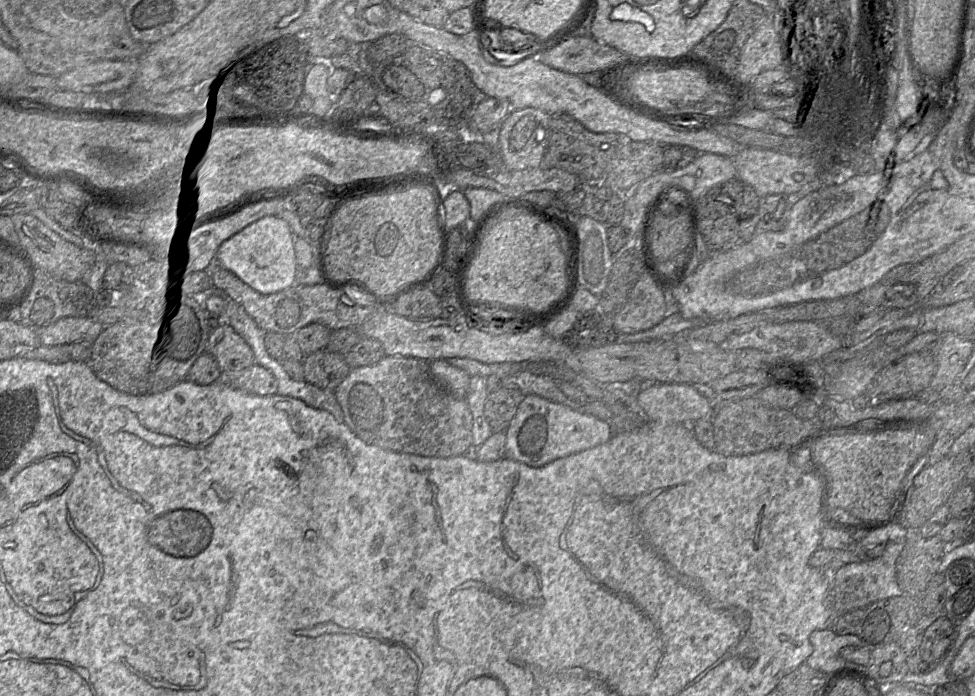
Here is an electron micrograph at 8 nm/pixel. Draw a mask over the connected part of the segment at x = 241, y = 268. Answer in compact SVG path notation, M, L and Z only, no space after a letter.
M265 216L224 241L215 260L219 267L231 272L255 292L261 295L277 293L296 283L295 237L286 221L278 216Z

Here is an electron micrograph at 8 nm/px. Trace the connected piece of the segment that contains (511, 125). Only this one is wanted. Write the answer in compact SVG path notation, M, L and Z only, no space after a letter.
M535 108L511 111L502 121L498 138L498 153L507 171L540 167L550 139L551 116Z

